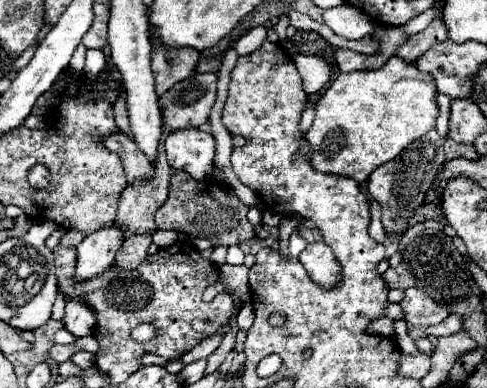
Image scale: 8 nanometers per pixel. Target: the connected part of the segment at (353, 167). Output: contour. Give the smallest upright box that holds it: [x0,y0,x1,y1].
[306,56,438,184]

